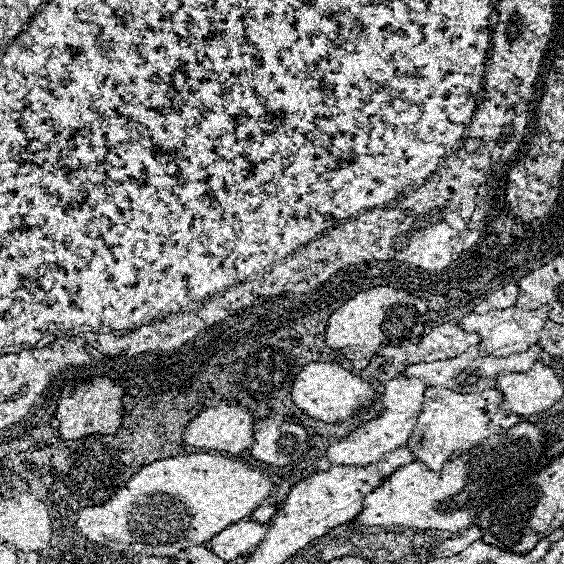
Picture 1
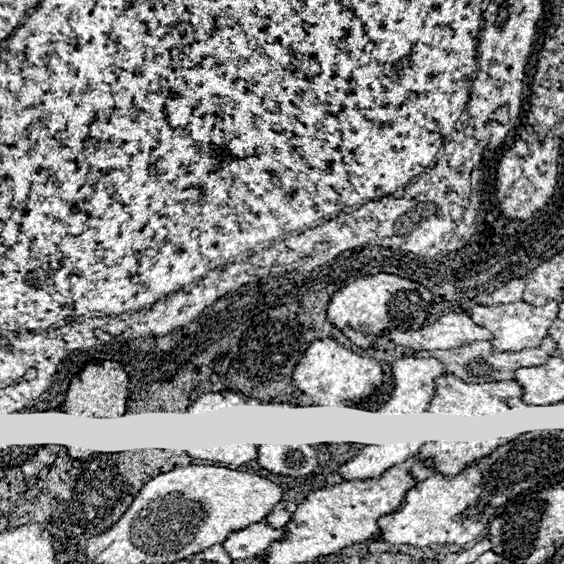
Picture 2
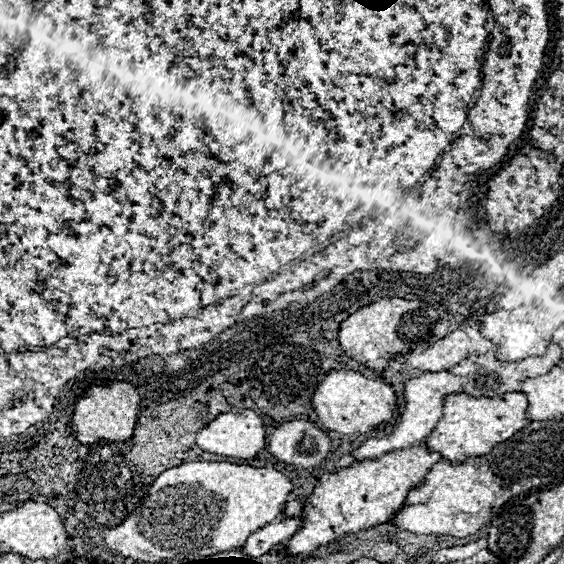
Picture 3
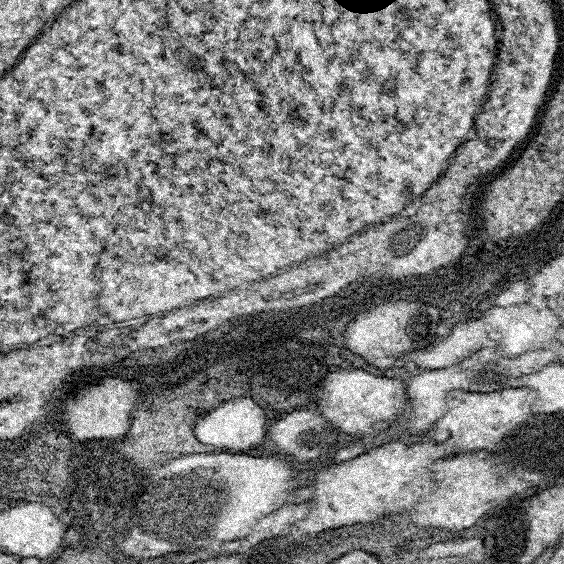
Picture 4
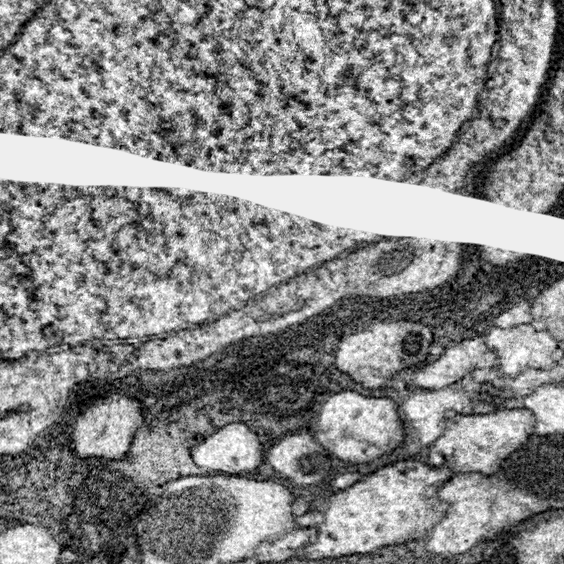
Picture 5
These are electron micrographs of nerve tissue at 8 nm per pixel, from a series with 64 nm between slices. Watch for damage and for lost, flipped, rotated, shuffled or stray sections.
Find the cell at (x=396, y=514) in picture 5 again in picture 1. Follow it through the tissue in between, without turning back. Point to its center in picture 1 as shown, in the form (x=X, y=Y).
(x=324, y=501)

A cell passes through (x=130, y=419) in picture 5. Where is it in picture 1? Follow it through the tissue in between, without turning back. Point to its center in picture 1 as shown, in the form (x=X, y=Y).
(x=96, y=407)

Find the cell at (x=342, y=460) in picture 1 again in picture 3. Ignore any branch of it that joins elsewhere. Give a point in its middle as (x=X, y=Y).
(x=423, y=396)

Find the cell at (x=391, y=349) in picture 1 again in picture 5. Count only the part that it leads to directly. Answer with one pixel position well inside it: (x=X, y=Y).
(x=461, y=359)

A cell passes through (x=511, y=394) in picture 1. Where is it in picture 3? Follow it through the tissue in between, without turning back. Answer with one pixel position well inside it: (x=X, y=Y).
(x=551, y=397)

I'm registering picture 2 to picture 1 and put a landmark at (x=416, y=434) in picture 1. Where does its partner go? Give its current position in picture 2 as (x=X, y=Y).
(x=422, y=446)

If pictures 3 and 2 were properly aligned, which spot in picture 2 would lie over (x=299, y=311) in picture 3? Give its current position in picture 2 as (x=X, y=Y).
(x=294, y=282)

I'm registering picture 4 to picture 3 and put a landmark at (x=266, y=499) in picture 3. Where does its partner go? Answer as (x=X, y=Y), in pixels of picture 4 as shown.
(x=260, y=489)

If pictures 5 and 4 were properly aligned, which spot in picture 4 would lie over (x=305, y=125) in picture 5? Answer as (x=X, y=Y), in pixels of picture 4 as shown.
(x=304, y=144)

